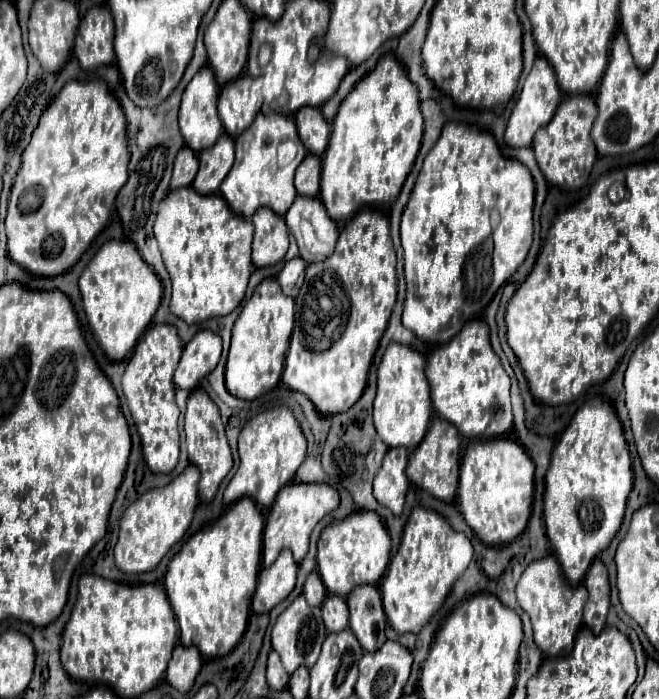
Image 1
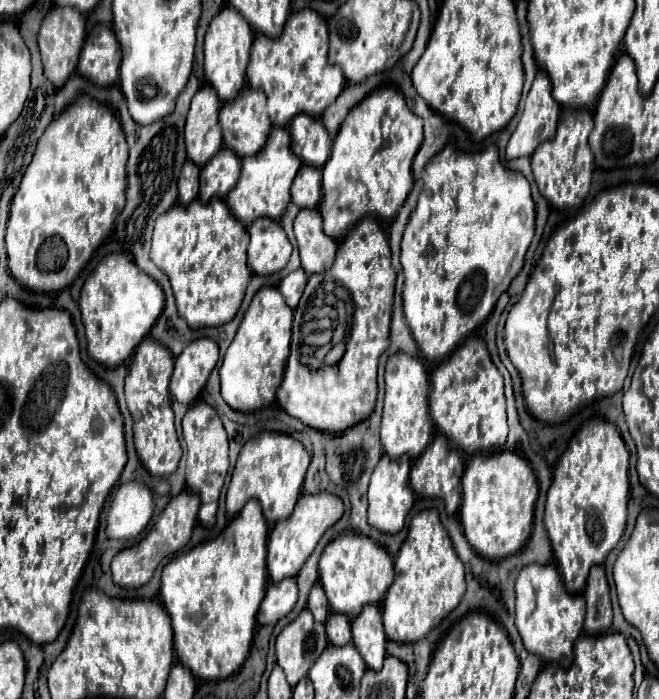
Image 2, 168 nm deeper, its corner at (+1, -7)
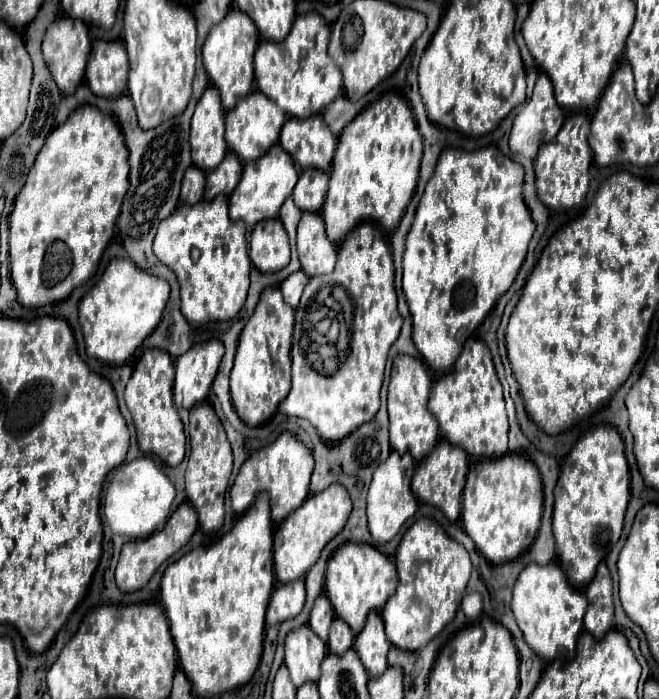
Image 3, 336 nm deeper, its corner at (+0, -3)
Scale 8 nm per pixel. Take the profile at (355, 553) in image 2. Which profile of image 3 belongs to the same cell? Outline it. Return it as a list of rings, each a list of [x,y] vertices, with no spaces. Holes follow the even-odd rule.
[[[345,543],[329,559],[327,577],[325,577],[327,597],[331,599],[337,617],[343,619],[355,633],[363,629],[367,613],[381,611],[385,607],[385,601],[393,595],[395,587],[397,587],[395,565],[371,545]]]

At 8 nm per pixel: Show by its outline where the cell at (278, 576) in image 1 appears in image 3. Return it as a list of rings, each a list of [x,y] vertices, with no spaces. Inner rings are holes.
[[[293,581],[293,585],[279,585],[273,591],[267,609],[267,625],[279,625],[301,613],[305,605],[305,583]]]

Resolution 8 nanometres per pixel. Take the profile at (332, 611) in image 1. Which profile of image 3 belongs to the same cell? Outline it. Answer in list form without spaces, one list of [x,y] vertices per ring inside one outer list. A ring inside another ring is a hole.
[[[335,619],[333,621],[333,629],[331,629],[331,635],[329,635],[329,653],[333,653],[333,655],[343,655],[347,649],[351,649],[351,645],[353,645],[353,639],[355,639],[355,635],[353,635],[353,631],[349,629],[349,625],[343,621],[343,619]]]

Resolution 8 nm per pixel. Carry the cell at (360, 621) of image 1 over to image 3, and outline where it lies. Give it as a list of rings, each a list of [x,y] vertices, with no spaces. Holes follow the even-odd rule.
[[[371,611],[367,617],[367,623],[363,631],[355,637],[355,651],[359,653],[365,669],[369,671],[371,679],[377,679],[385,673],[387,665],[387,653],[391,649],[385,627],[381,621],[381,615],[377,611]]]

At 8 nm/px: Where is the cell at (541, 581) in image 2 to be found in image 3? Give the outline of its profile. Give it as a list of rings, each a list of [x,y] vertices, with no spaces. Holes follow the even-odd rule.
[[[557,563],[527,565],[515,583],[511,609],[517,619],[519,629],[523,631],[527,645],[539,657],[543,659],[557,659],[557,657],[571,659],[573,657],[577,637],[583,629],[587,597],[569,585],[563,569]]]

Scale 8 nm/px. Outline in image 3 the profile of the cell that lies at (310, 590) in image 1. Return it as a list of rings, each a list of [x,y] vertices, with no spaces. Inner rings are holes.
[[[323,595],[315,601],[313,605],[313,611],[311,611],[311,619],[309,619],[309,627],[327,643],[327,637],[329,637],[329,627],[335,619],[335,611],[333,611],[333,605],[331,601]]]

